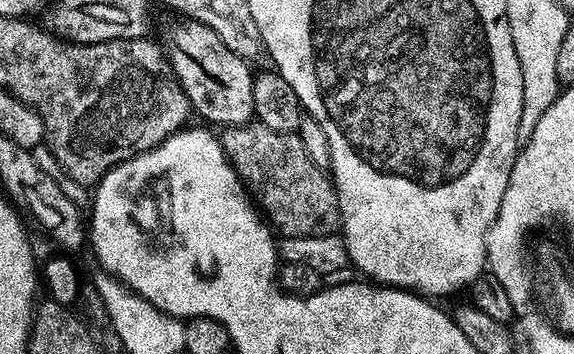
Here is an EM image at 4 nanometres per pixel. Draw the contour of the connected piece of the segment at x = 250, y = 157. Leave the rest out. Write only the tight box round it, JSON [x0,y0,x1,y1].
[223,123,340,238]

